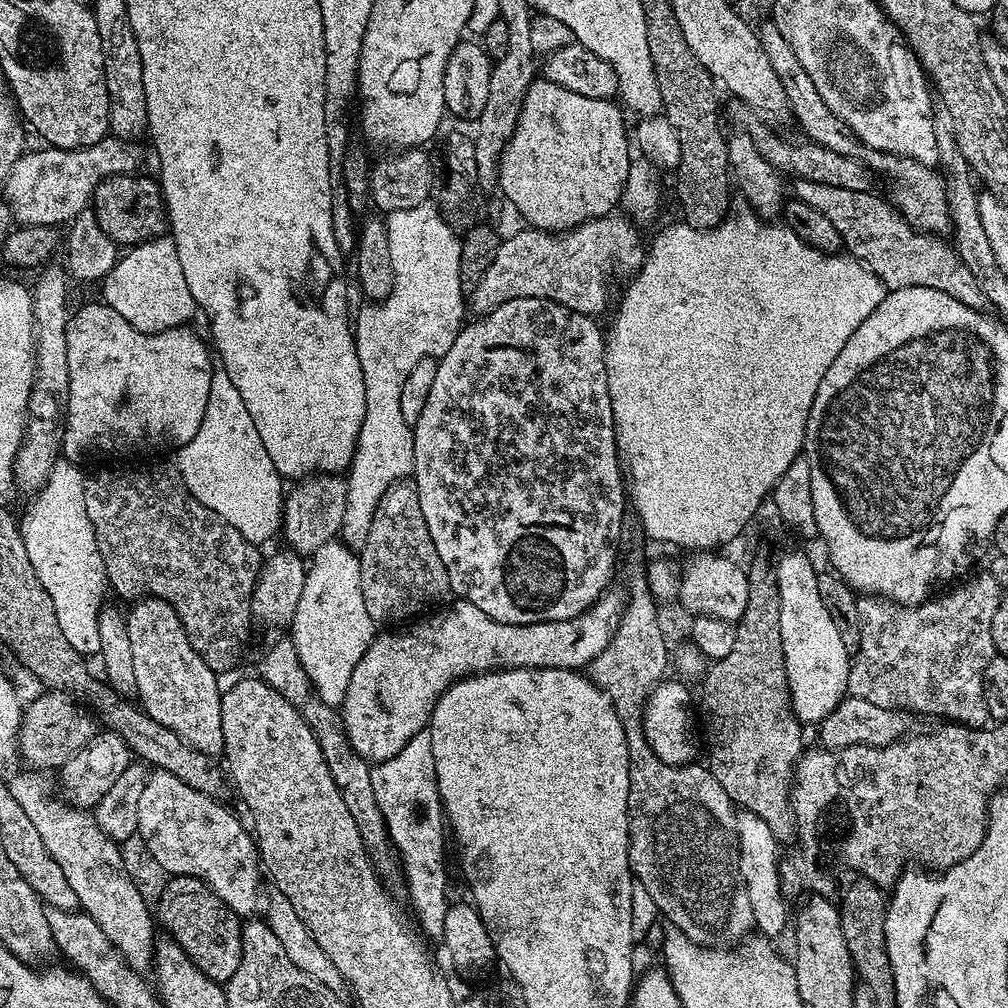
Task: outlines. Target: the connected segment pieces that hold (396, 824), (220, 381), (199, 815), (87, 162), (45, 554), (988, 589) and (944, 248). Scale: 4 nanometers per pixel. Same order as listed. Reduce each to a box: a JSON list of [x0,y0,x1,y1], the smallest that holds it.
[[372,731,450,938],[178,367,286,545],[137,770,262,918],[2,134,137,225],[19,458,108,656],[848,570,1002,728],[795,179,988,310]]

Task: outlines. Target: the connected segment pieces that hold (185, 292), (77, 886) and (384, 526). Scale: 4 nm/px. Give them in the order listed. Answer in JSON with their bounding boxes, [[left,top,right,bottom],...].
[[102,234,197,334],[7,770,154,974],[358,479,449,624]]

